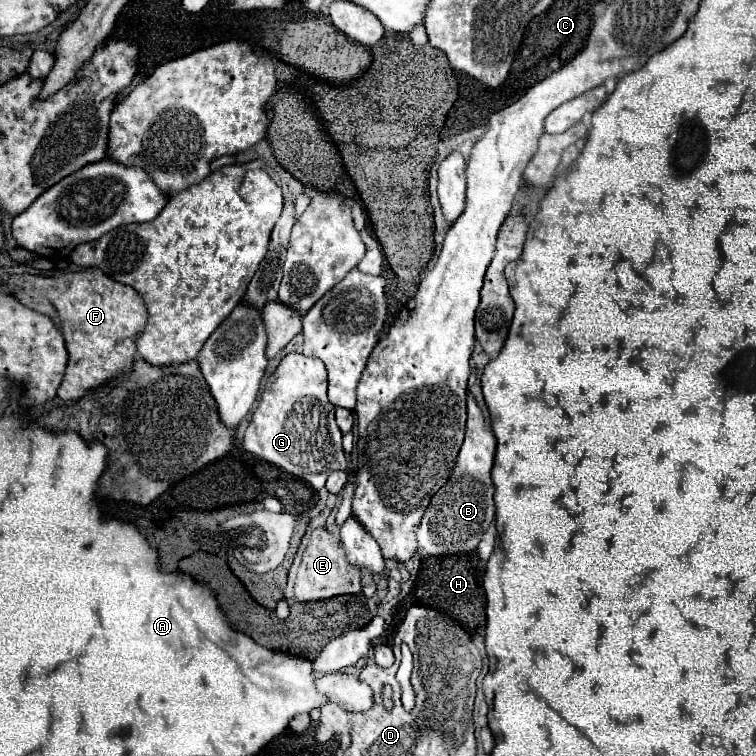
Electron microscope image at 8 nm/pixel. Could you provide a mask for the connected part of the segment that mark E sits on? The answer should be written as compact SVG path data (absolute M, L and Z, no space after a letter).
M316 528L302 554L302 562L300 562L296 584L294 584L294 598L300 602L310 602L310 600L326 600L340 594L354 594L362 590L360 580L362 580L362 572L360 568L352 568L348 564L340 540L334 538L330 530Z

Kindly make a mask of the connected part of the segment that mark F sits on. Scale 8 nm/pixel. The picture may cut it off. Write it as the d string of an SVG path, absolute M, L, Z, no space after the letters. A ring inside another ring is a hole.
M98 268L52 278L16 274L10 278L8 288L24 306L50 316L66 338L70 360L58 388L62 400L78 400L88 390L108 384L120 372L132 372L132 362L136 358L134 338L142 334L148 318L144 300L140 300L134 288L114 282Z

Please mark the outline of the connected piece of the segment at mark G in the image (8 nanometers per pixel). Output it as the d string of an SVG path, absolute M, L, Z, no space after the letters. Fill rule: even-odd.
M290 352L282 358L276 372L268 378L262 400L252 414L244 434L244 450L278 466L308 482L314 490L324 488L330 472L342 470L350 474L339 506L336 523L342 526L351 514L356 474L348 468L342 452L342 432L334 420L334 406L326 396L326 366L318 358ZM312 440L312 442L310 442Z

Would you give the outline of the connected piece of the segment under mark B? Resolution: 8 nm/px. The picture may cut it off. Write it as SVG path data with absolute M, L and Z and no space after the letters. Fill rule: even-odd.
M468 396L468 422L466 422L466 436L464 444L458 452L456 466L444 484L440 488L416 530L418 546L430 554L430 556L446 556L456 552L472 552L482 534L488 530L488 526L494 522L494 484L490 480L490 470L494 464L494 450L496 450L496 438L490 428L486 428L484 416L480 406L472 396Z

